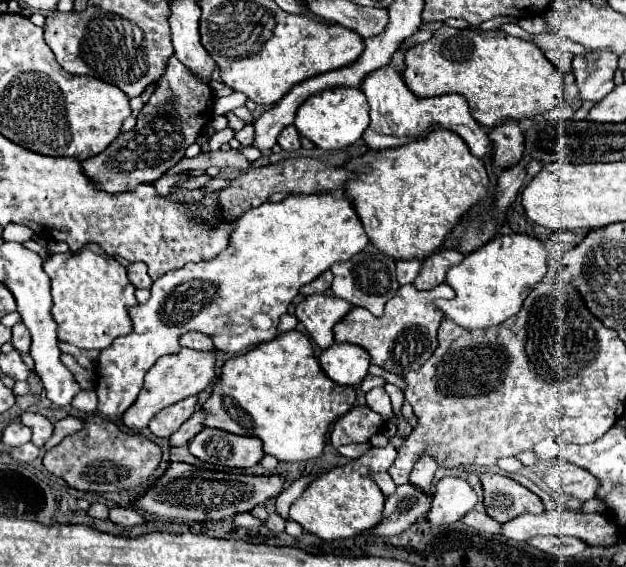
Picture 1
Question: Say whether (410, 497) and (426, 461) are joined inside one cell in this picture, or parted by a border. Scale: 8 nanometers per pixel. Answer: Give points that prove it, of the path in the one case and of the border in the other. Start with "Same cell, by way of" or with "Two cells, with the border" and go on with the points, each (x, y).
Two cells, with the border (409, 483), (413, 485), (413, 487), (421, 488), (424, 492), (432, 492)

